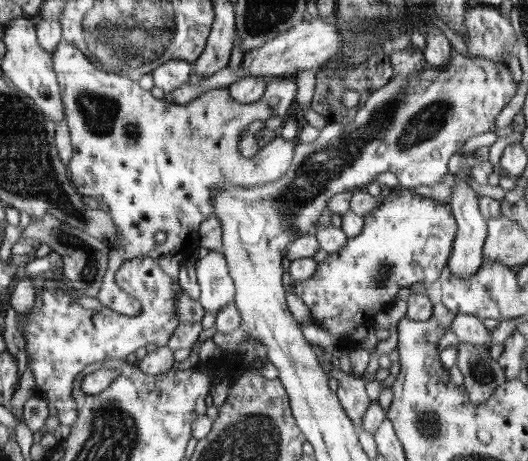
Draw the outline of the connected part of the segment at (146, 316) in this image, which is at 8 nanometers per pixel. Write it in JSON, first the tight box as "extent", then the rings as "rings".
{"extent":[16,257,182,424],"rings":[[[137,257],[126,260],[115,273],[115,280],[143,305],[143,311],[137,316],[130,317],[109,307],[102,306],[100,309],[86,309],[72,299],[72,296],[62,291],[42,290],[35,295],[35,300],[27,313],[27,319],[23,315],[16,314],[17,329],[22,333],[26,343],[27,367],[32,369],[36,387],[45,392],[47,402],[50,401],[56,408],[56,415],[63,424],[73,424],[77,418],[77,407],[75,399],[70,397],[72,393],[72,382],[77,376],[82,376],[88,370],[98,367],[102,362],[108,360],[125,360],[137,348],[145,347],[153,343],[164,347],[172,337],[174,330],[179,324],[179,315],[175,314],[176,305],[179,303],[179,293],[182,288],[178,281],[172,279],[151,257]]]}

